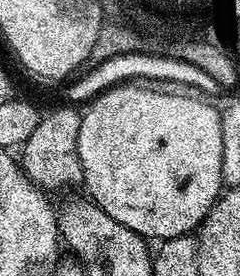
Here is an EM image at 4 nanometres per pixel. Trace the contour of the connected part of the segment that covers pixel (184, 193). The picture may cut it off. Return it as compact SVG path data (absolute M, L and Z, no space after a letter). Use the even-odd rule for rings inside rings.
M120 84L103 91L84 107L81 115L81 127L79 128L79 160L81 161L81 176L84 189L89 189L88 197L107 212L113 220L131 231L141 235L146 240L164 240L167 238L178 238L184 234L192 235L200 227L207 212L217 203L223 193L221 183L221 169L223 168L223 134L220 131L221 110L211 103L204 102L201 98L192 98L192 93L168 94L168 89L152 90L149 84Z

